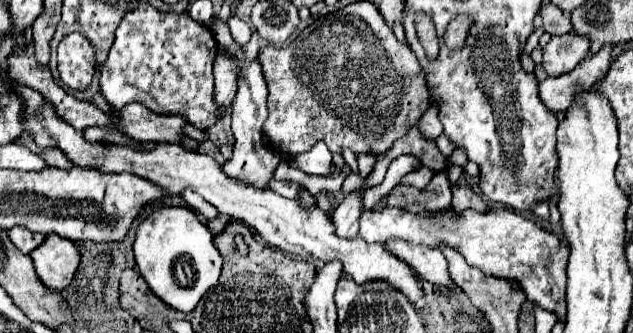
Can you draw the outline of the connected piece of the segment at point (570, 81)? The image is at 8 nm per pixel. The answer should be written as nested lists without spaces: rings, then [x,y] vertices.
[[[605,45],[599,53],[587,57],[577,65],[577,69],[563,73],[559,77],[549,77],[539,85],[539,95],[547,109],[565,111],[573,103],[573,95],[593,87],[599,79],[603,79],[611,67],[611,51],[613,45]]]

